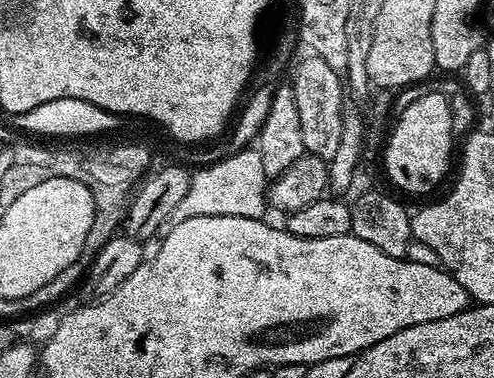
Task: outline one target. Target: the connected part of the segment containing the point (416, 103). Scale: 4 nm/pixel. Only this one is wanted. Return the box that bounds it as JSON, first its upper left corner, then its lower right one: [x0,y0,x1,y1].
[381,89,456,195]

